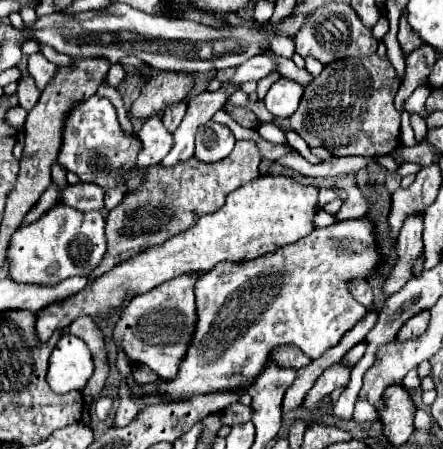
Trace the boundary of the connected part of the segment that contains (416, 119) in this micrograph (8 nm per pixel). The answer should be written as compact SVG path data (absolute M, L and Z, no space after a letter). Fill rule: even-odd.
M413 114L410 116L410 123L413 128L417 143L422 142L422 138L426 138L426 123L420 116Z

